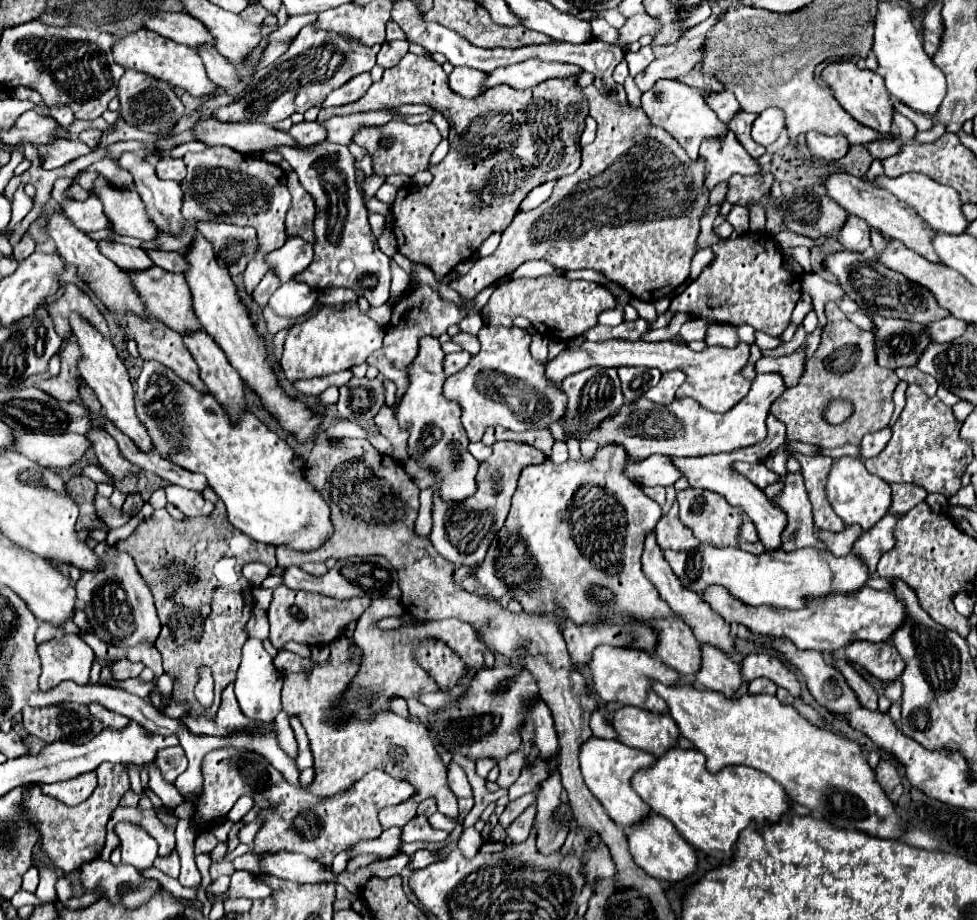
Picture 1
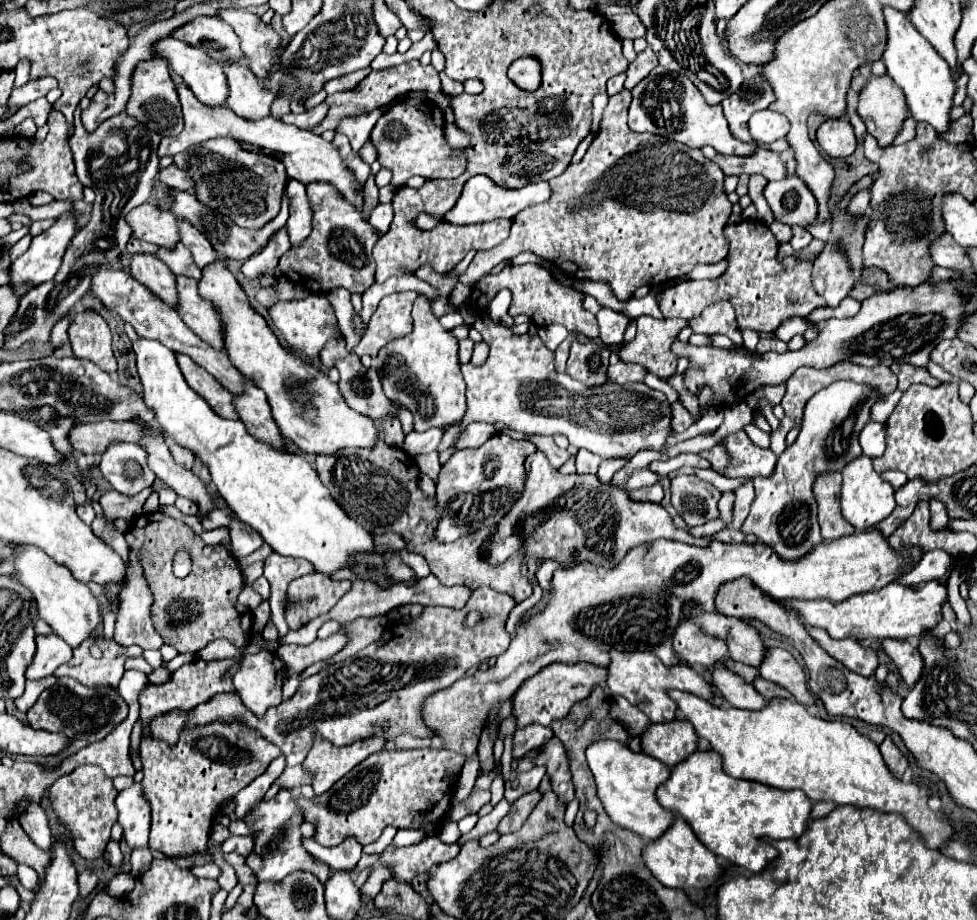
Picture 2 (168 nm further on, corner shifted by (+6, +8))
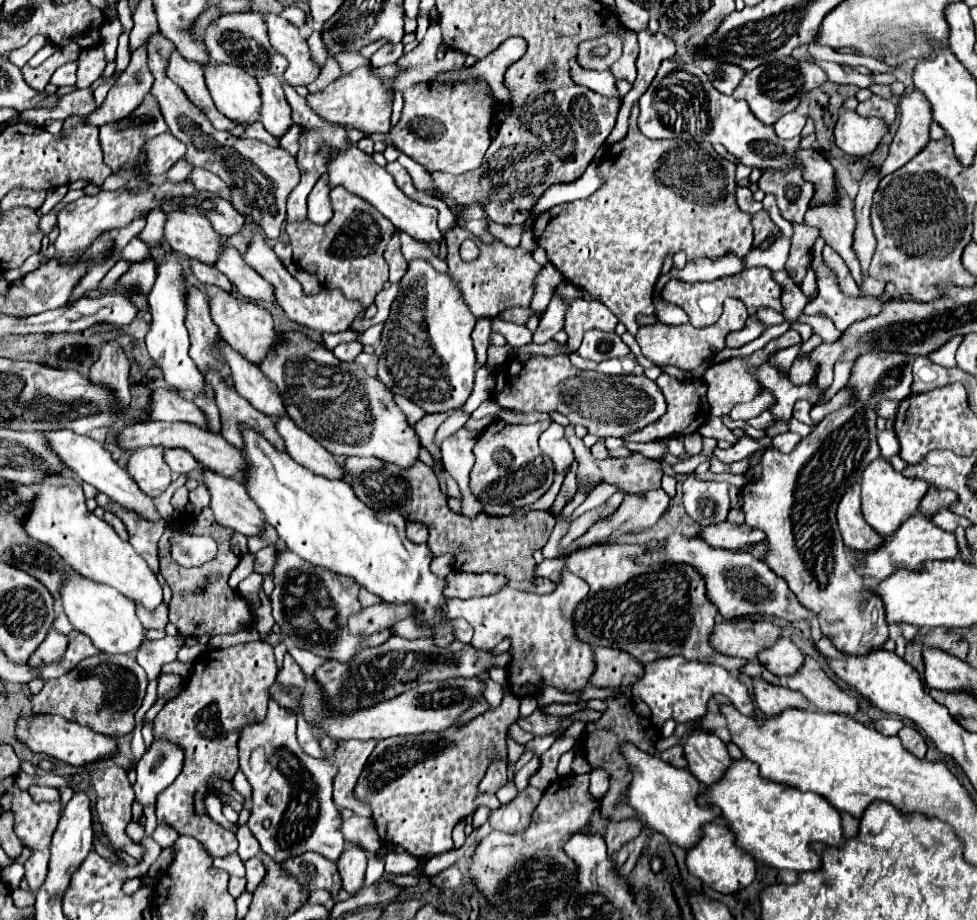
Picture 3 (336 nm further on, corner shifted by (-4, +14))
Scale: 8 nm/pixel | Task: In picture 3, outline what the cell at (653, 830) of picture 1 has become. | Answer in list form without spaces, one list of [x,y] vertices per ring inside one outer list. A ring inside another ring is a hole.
[[[712,822],[704,826],[702,840],[692,850],[688,850],[686,866],[690,874],[698,876],[704,884],[722,894],[732,894],[740,888],[746,888],[756,878],[756,860],[750,854],[736,850],[736,844],[732,842],[732,830],[728,830],[728,826],[720,822]]]

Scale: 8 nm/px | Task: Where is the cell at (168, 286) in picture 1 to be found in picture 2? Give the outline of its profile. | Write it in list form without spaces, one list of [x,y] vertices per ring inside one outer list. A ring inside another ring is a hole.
[[[176,276],[178,304],[176,312],[182,316],[184,324],[206,344],[216,350],[222,350],[222,322],[214,312],[214,306],[198,296],[196,280],[188,276]]]

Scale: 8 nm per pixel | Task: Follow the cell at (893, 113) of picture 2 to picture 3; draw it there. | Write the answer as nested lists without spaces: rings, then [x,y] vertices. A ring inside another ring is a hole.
[[[918,90],[904,94],[900,98],[900,108],[900,128],[890,144],[888,158],[880,166],[882,176],[910,162],[910,158],[914,158],[918,150],[924,150],[924,146],[930,142],[930,124],[934,120],[928,98],[924,98],[924,94],[920,94]]]

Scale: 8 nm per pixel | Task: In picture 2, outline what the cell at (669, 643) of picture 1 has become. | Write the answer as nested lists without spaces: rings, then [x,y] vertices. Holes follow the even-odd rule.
[[[682,620],[672,638],[674,652],[692,668],[710,668],[726,656],[726,642],[702,634],[700,626],[692,620]]]

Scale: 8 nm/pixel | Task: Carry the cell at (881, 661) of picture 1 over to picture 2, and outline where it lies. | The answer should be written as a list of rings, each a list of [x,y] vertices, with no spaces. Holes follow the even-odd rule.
[[[918,638],[908,640],[880,640],[880,648],[896,666],[900,678],[912,688],[922,670],[922,656],[918,652]]]

